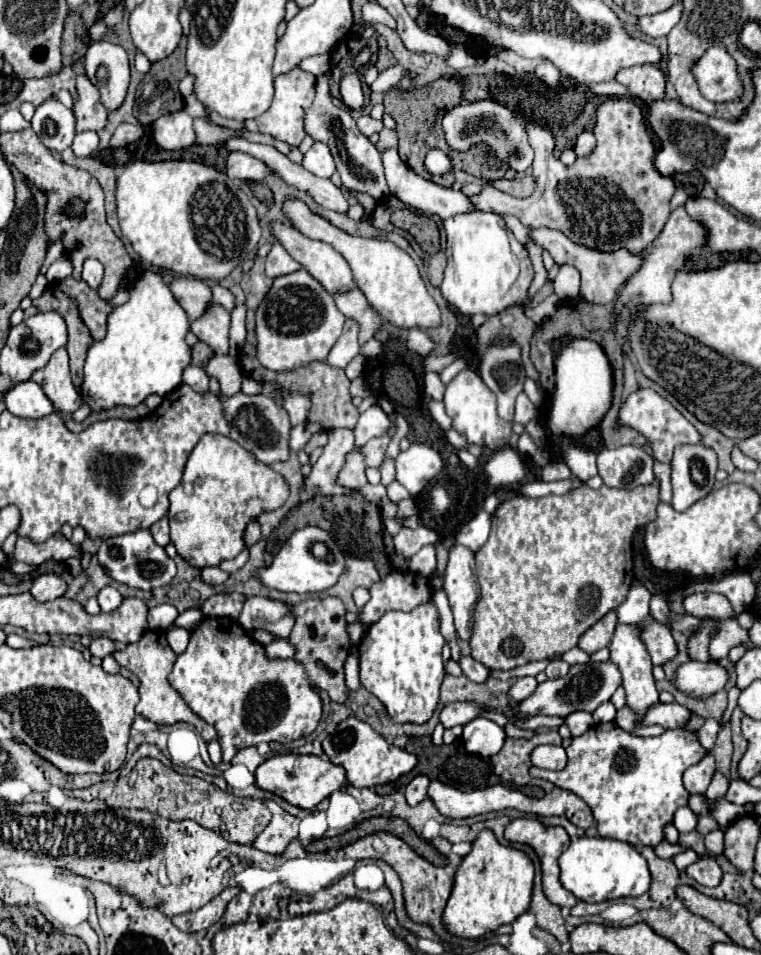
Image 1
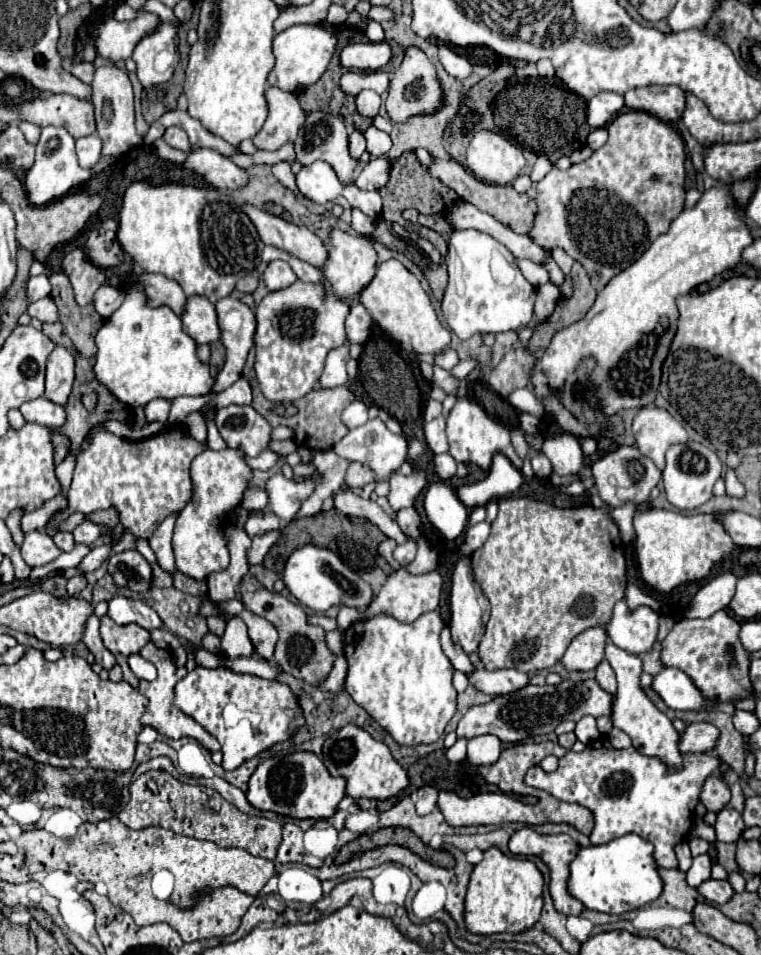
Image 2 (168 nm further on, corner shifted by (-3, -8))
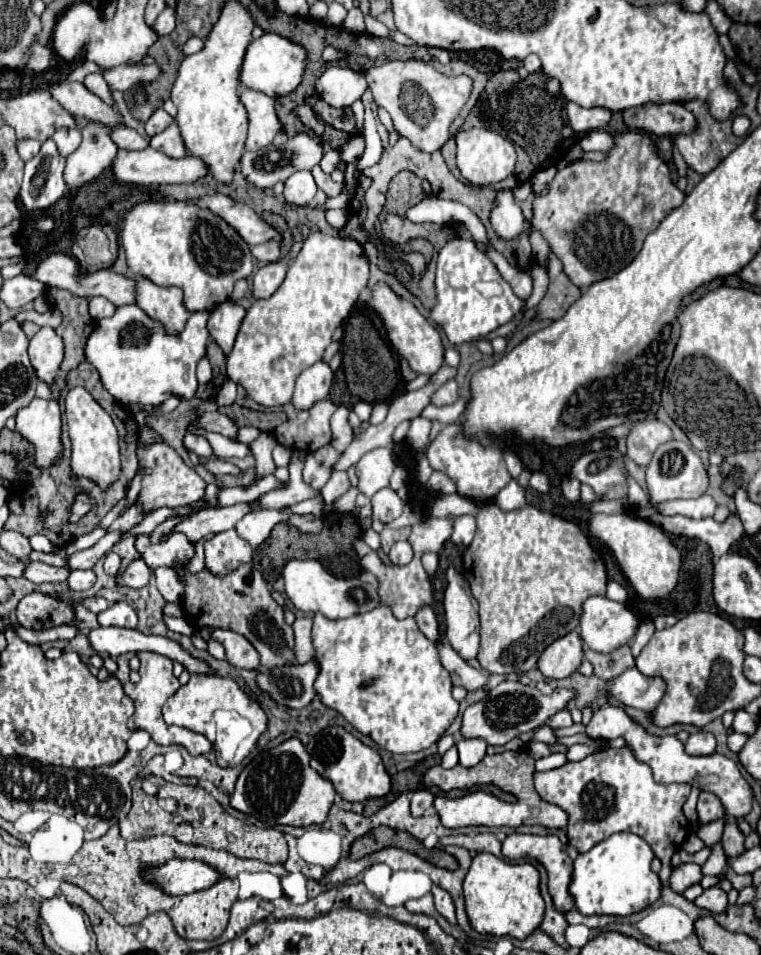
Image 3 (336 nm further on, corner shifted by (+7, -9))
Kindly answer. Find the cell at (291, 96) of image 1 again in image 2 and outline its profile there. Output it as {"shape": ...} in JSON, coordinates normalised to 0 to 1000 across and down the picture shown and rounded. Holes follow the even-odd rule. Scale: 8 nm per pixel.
{"shape":[[[364,91],[351,93],[353,123],[346,135],[332,143],[338,156],[361,158],[375,150],[385,150],[393,133],[401,129],[403,118],[393,110],[393,102]]]}

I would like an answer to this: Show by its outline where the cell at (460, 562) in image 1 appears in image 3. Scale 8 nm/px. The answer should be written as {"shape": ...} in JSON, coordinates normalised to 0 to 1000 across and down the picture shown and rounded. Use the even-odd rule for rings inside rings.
{"shape":[[[590,594],[586,604],[589,612],[582,628],[585,668],[608,691],[622,691],[631,676],[629,634],[608,601],[601,601],[595,594]]]}

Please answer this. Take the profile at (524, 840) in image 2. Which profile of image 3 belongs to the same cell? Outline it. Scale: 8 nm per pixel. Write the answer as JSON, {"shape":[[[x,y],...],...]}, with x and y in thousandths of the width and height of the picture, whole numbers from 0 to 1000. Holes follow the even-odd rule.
{"shape":[[[669,873],[661,882],[661,896],[669,901],[700,898],[711,903],[721,917],[721,936],[729,951],[735,955],[753,951],[753,938],[745,932],[753,919],[753,901],[732,875]]]}

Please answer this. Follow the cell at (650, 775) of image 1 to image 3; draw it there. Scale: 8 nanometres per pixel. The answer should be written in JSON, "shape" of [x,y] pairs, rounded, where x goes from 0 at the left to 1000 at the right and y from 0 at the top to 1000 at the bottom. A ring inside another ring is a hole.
{"shape":[[[792,783],[784,790],[771,792],[763,798],[745,798],[737,804],[721,806],[721,808],[703,808],[703,827],[706,831],[724,842],[737,844],[748,852],[745,863],[745,877],[748,886],[753,886],[761,894],[774,892],[782,884],[800,877],[811,871],[832,871],[842,875],[861,892],[861,896],[869,901],[869,913],[866,919],[874,926],[882,917],[882,896],[895,890],[900,877],[905,875],[905,861],[898,852],[898,842],[908,829],[905,821],[863,821],[858,817],[855,804],[848,798],[840,798],[827,783]]]}

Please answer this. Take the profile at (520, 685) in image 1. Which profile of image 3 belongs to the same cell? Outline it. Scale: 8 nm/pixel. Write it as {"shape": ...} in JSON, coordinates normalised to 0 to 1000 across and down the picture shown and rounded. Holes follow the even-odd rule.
{"shape":[[[574,672],[574,681],[577,681],[577,687],[580,687],[580,695],[590,702],[598,718],[608,718],[616,725],[624,725],[624,723],[637,718],[640,706],[616,697],[587,672]]]}

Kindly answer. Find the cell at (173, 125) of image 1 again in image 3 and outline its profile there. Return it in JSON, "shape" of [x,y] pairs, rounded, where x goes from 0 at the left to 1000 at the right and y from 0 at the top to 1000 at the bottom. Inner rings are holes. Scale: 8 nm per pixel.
{"shape":[[[225,130],[225,132],[219,132],[214,138],[209,138],[206,142],[201,142],[201,145],[198,145],[198,153],[201,153],[204,157],[217,159],[217,161],[225,163],[225,165],[240,165],[240,163],[246,161],[233,130]]]}

